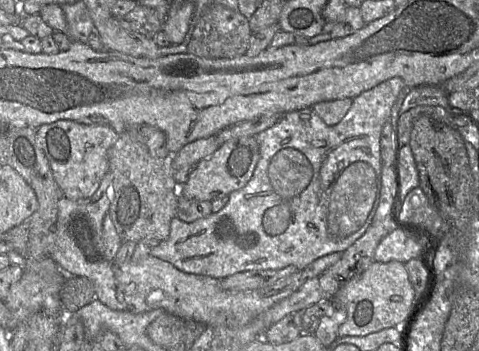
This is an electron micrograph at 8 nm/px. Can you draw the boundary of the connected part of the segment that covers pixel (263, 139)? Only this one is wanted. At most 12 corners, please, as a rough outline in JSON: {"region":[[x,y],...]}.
{"region":[[405,82],[255,136],[248,183],[150,254],[221,280],[344,252]]}

